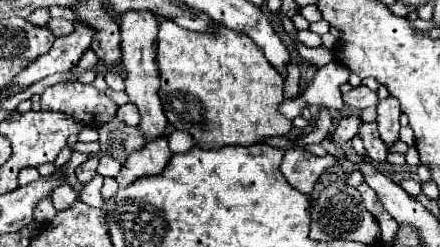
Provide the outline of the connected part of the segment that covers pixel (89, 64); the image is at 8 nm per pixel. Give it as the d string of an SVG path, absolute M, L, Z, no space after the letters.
M88 47L86 49L86 53L82 55L82 59L80 59L80 63L74 67L74 71L86 71L86 69L94 69L98 65L98 57L96 57L96 53Z

